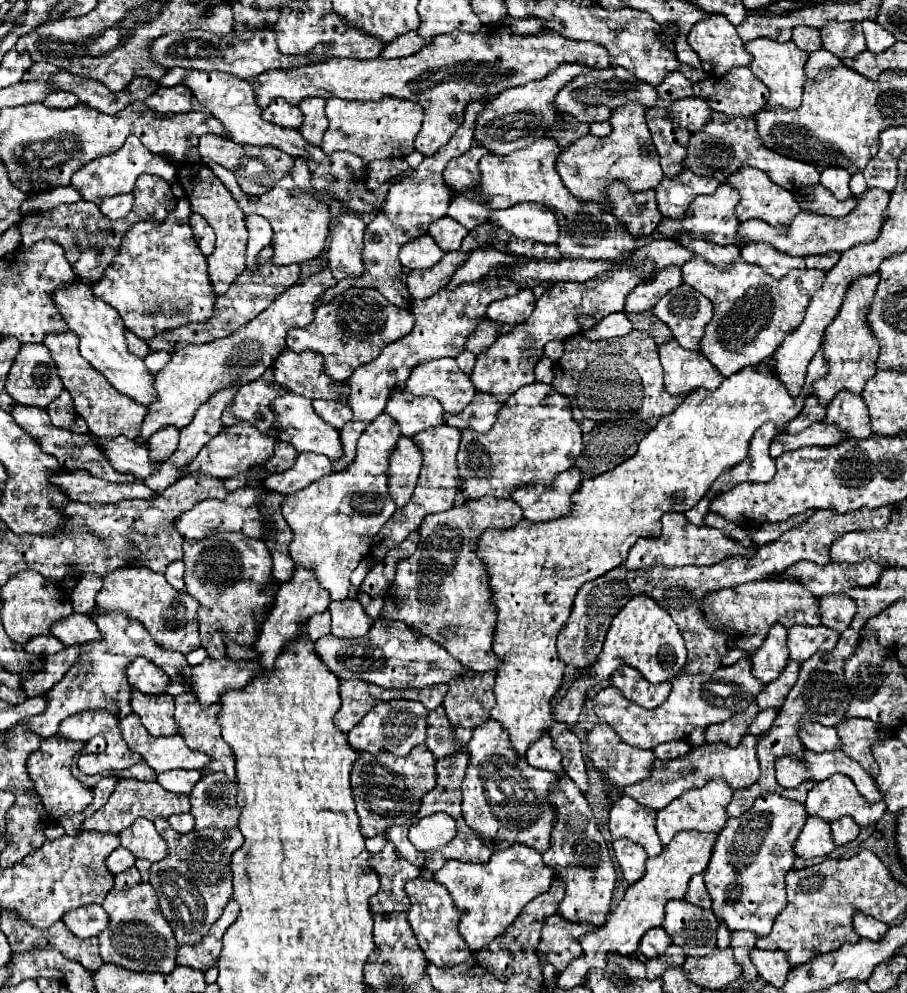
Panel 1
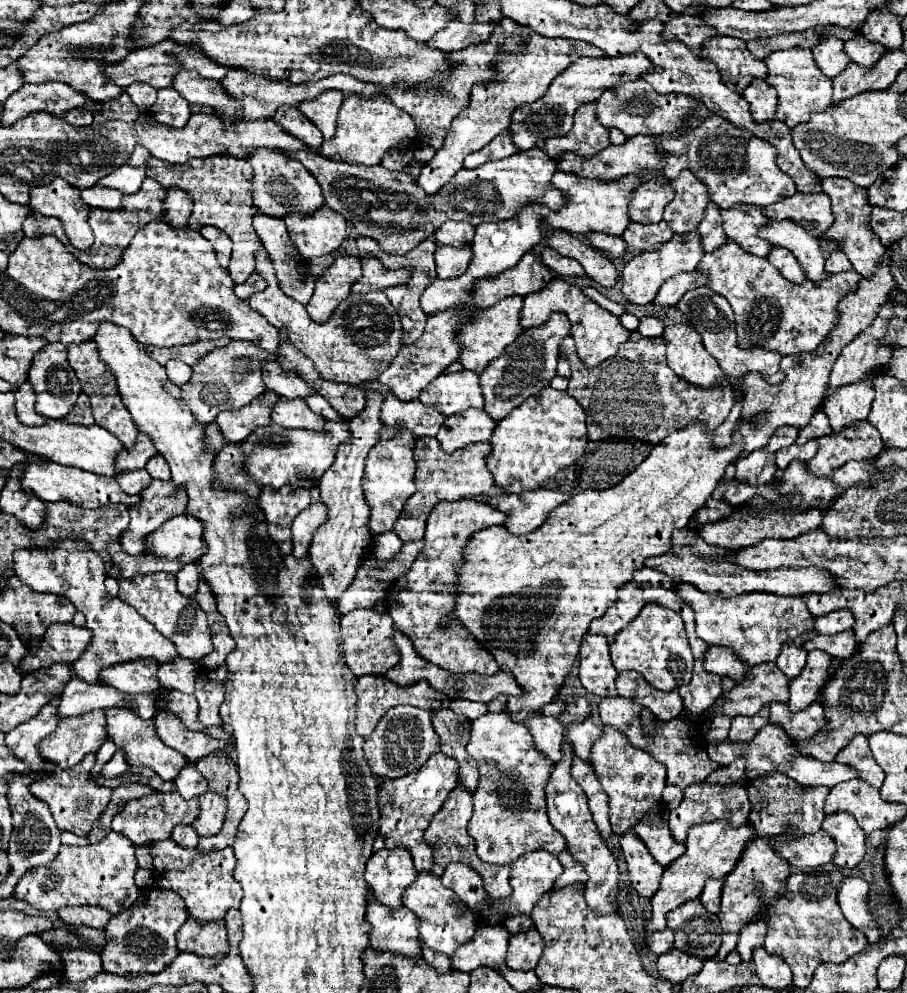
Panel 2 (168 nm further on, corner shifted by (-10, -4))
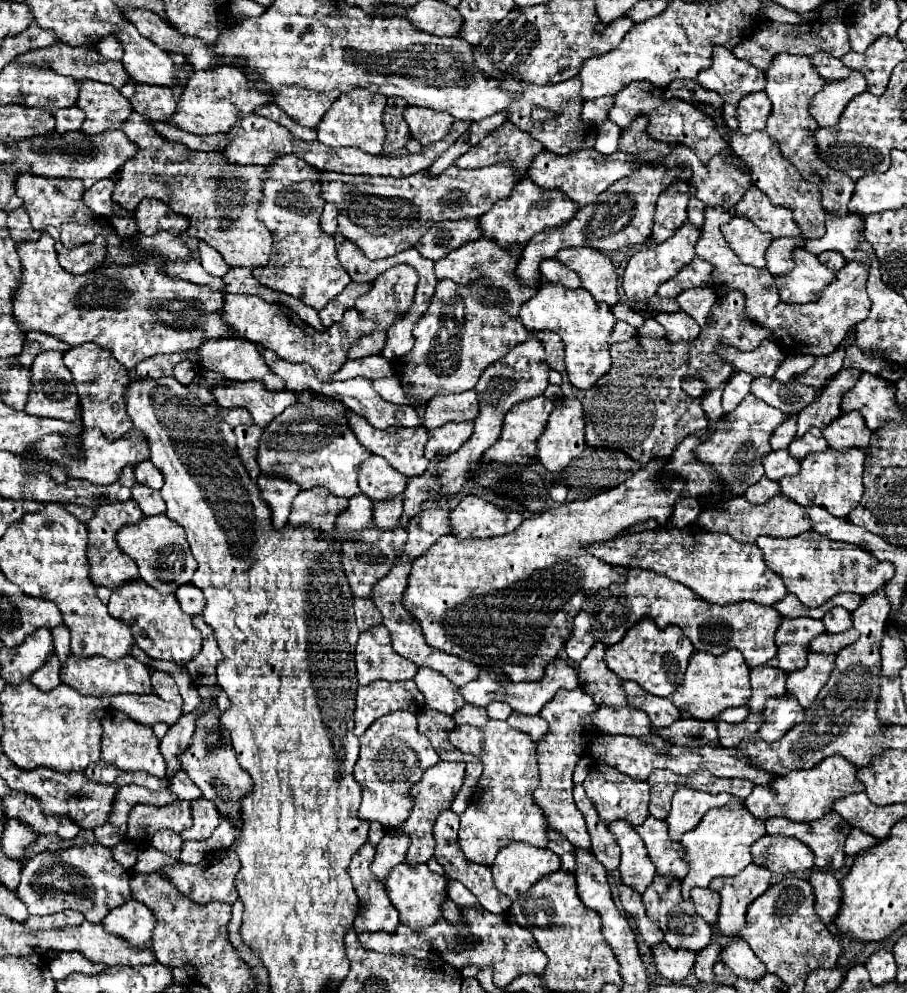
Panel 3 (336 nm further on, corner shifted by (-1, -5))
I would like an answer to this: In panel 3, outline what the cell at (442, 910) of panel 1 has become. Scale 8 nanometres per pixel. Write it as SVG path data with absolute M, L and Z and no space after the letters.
M399 864L389 876L387 876L387 894L393 902L393 906L399 910L401 914L401 924L417 930L417 928L427 928L435 922L439 922L443 918L441 912L441 902L447 898L447 878L441 874L435 874L427 868L427 864L423 866L407 866L407 864Z

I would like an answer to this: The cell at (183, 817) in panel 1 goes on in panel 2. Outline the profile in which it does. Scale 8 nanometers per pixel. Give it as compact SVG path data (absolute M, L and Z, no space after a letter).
M176 825L176 829L172 829L170 839L174 843L178 843L180 847L196 847L198 845L198 835L190 825Z

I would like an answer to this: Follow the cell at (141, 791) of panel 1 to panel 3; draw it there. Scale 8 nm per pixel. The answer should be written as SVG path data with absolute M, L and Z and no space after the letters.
M171 802L167 806L147 806L135 804L129 812L125 842L149 844L157 830L183 832L191 828L191 804L189 802Z

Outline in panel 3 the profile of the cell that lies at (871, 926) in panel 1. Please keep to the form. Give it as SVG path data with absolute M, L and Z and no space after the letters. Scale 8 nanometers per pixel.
M817 870L811 874L809 882L815 888L815 910L823 918L823 922L835 932L835 918L839 916L841 910L841 896L843 890L837 882L837 878L831 872L821 872Z

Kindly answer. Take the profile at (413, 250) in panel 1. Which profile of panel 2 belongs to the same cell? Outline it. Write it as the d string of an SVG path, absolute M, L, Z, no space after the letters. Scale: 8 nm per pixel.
M438 247L436 249L436 271L438 279L452 279L468 269L468 261L472 259L472 247L468 249L452 249L452 247Z

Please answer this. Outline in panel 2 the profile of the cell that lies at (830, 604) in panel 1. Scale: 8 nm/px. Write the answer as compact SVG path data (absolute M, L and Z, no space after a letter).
M838 609L824 617L816 617L816 631L822 635L836 635L852 627L854 627L854 615L848 609Z

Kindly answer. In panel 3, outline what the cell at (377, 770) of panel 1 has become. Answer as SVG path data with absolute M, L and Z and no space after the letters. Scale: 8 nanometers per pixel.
M441 760L435 766L431 766L427 770L427 774L423 774L423 778L409 790L409 798L413 800L413 812L397 828L397 832L407 834L411 838L405 864L409 864L409 866L425 864L433 856L433 848L435 848L433 824L435 824L435 818L439 816L439 810L449 808L451 798L455 798L455 794L459 792L461 784L463 784L463 776L465 776L465 762L443 762Z

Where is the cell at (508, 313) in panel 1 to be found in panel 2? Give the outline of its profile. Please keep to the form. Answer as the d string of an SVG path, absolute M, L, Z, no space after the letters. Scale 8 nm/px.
M560 277L554 279L554 281L550 281L550 285L544 287L542 291L524 297L524 309L522 309L520 323L524 325L524 329L538 327L544 321L548 321L548 317L552 313L564 313L564 315L568 315L568 321L574 327L576 353L578 353L580 361L584 361L584 365L588 365L588 367L596 367L602 361L606 361L612 355L616 355L620 343L628 341L628 337L630 337L630 331L620 325L620 321L618 321L616 315L612 315L610 311L602 309L596 301L592 301L590 297L586 297L580 287L576 287L570 281L564 281Z

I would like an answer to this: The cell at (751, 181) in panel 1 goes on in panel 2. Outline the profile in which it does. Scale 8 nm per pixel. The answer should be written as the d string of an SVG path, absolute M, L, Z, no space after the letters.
M768 221L768 225L760 229L760 237L770 241L772 245L780 245L792 251L792 255L798 259L800 267L804 269L808 281L820 283L828 277L828 271L824 269L828 255L820 249L818 239L812 237L808 231L804 231L798 223Z

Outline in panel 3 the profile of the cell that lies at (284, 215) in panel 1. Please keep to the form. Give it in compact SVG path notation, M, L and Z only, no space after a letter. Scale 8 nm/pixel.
M325 204L323 214L321 214L321 230L323 230L323 232L335 234L335 230L337 230L337 220L335 220L335 216L337 216L337 206Z

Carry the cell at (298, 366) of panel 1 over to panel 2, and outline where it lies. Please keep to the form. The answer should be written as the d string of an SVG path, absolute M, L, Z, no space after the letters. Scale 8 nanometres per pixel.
M268 361L262 367L262 379L264 379L266 389L270 389L286 399L296 399L296 397L304 399L306 395L312 393L312 387L308 383L304 383L302 377L298 377L294 371L284 373L276 361Z

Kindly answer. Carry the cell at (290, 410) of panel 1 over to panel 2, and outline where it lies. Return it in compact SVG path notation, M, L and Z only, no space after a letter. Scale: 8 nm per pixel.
M280 397L272 407L272 421L284 427L298 427L298 429L314 429L320 431L326 425L326 419L318 417L310 411L304 399L284 399Z

